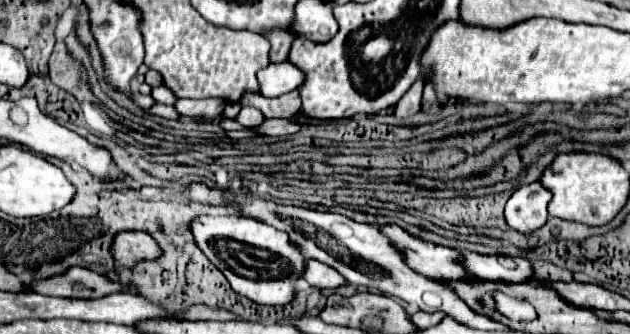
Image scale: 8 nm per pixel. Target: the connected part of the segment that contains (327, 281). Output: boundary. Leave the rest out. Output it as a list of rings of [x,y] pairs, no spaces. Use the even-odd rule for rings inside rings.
[[[315,259],[307,261],[307,271],[303,271],[301,277],[317,289],[335,289],[335,287],[345,285],[345,279],[335,269],[331,269],[325,263],[319,263]]]

